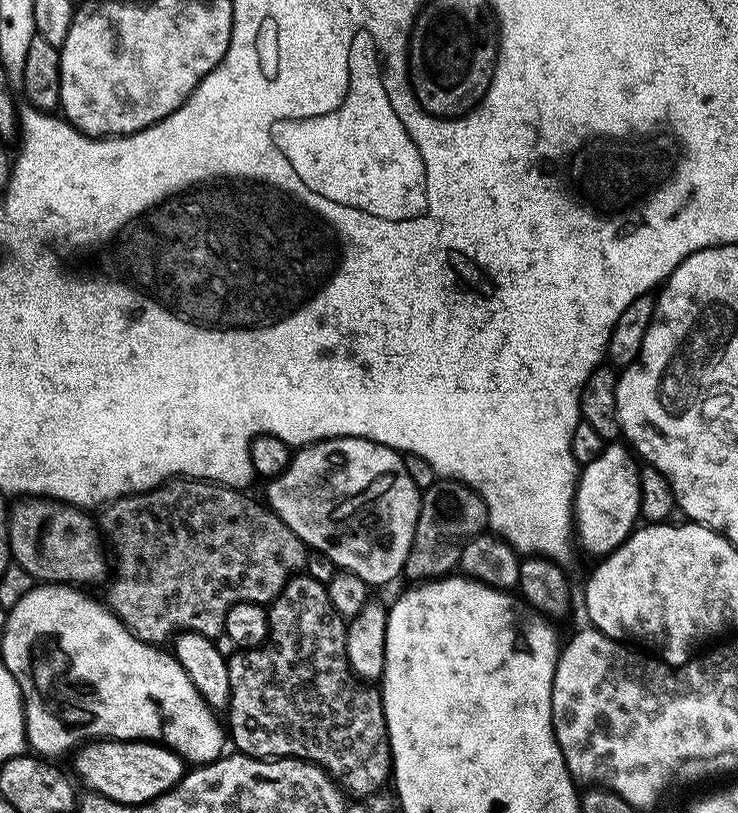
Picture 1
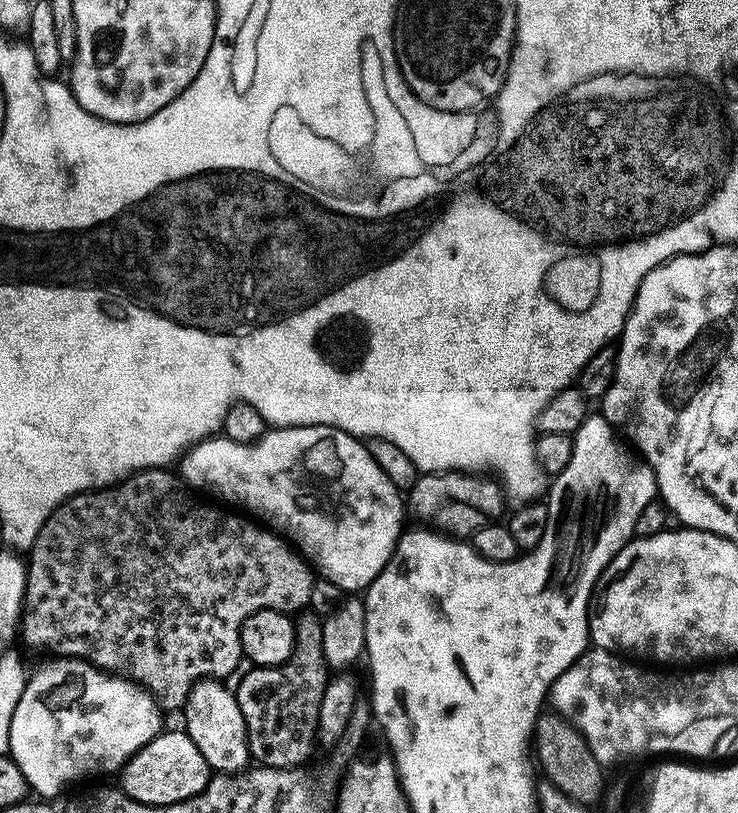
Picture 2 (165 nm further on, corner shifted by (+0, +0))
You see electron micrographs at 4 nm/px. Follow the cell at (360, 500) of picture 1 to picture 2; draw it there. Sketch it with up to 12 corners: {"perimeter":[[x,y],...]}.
{"perimeter":[[329,424],[209,438],[179,475],[236,499],[345,593],[406,500]]}

